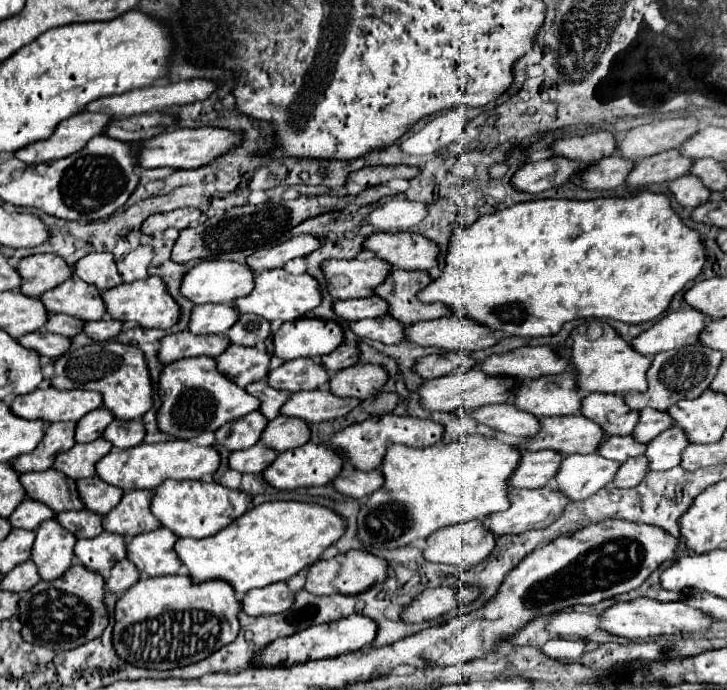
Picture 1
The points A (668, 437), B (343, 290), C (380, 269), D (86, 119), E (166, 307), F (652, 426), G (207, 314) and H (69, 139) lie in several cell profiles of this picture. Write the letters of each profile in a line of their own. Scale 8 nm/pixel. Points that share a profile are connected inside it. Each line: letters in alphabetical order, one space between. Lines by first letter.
A
B C
D H
E
F
G

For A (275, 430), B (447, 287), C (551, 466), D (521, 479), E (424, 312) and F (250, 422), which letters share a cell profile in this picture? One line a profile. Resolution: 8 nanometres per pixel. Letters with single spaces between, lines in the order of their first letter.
A
B
C D
E
F

